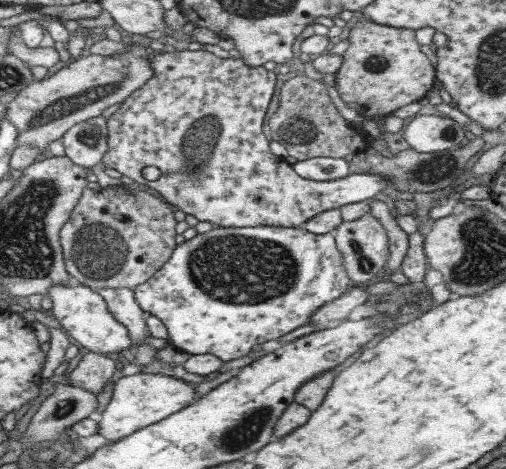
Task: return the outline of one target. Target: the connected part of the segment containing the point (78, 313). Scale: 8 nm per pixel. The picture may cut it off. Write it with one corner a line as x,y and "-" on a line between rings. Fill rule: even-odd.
77,282
68,286
54,284
48,288
47,296
52,299
51,310
56,319
55,324
90,352
113,355
122,349
133,348
128,330
112,317
105,299
98,291

